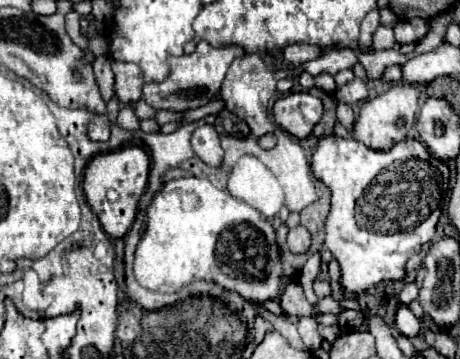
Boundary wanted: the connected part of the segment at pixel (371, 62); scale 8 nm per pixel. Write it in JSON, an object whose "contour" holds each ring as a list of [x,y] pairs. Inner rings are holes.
{"contour":[[[386,50],[386,52],[358,52],[358,60],[360,64],[366,68],[366,74],[370,80],[378,80],[384,70],[388,66],[394,66],[394,64],[404,64],[410,56],[408,54],[400,54],[396,50]]]}

